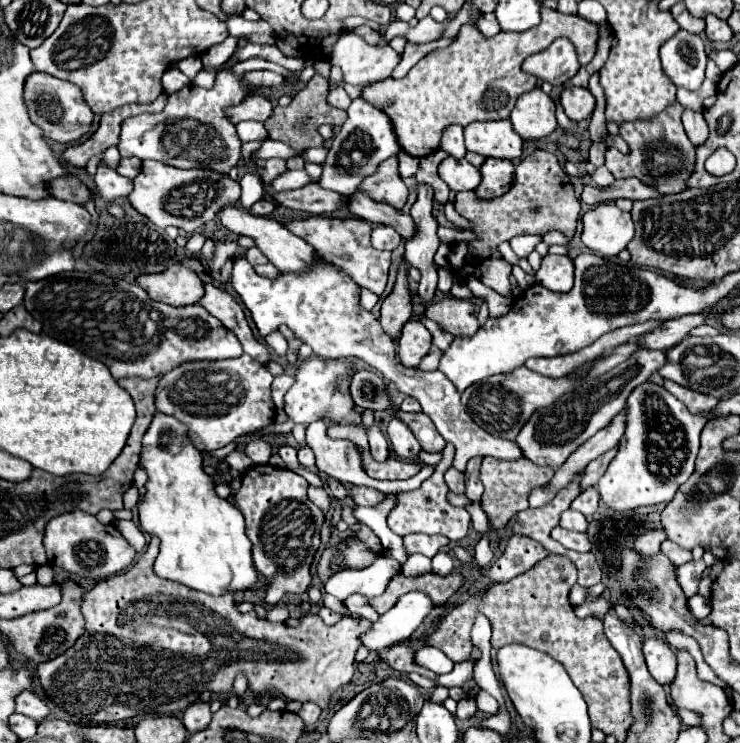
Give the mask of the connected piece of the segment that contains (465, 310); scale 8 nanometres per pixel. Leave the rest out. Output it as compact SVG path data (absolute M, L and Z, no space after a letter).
M443 296L437 302L431 302L425 308L425 316L439 322L443 330L451 332L453 336L473 336L479 330L473 302L461 300L455 296Z

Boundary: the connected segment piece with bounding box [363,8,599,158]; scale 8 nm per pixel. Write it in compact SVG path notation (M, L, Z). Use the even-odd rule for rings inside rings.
M549 8L541 10L541 24L537 28L521 34L505 32L503 36L485 38L475 26L465 24L453 44L427 54L401 80L387 78L367 86L363 98L391 118L399 146L407 154L423 158L439 148L441 134L451 124L467 126L475 120L509 118L517 98L535 88L535 76L521 70L523 60L545 50L559 36L565 36L575 44L579 64L585 66L597 52L599 24Z

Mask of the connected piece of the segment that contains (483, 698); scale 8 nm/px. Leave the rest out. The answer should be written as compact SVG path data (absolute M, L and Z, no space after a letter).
M481 690L475 700L477 700L477 706L479 706L481 712L485 712L485 714L497 714L499 712L499 702L487 692Z

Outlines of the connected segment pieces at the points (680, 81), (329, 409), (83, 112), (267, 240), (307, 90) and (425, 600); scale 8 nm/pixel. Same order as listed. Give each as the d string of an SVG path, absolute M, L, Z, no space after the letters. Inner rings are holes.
M679 30L659 50L663 70L675 86L697 90L705 80L705 46L697 34Z
M311 356L307 360L299 362L299 368L295 372L295 384L285 394L285 412L287 416L297 424L311 424L317 420L329 420L336 425L361 424L361 412L355 410L351 394L341 394L337 390L339 378L353 378L357 370L353 368L353 362L349 358L339 360L323 360L317 356Z
M33 72L29 76L29 82L25 84L25 104L33 124L37 124L45 132L45 138L53 142L69 144L91 130L93 112L85 104L85 98L81 96L79 88L65 80L57 80L55 76L49 76L45 72Z
M225 206L217 212L217 216L219 216L221 226L227 228L229 232L233 232L237 236L249 236L255 242L255 246L269 258L269 262L281 272L301 272L309 264L313 264L313 260L315 260L313 248L305 240L301 240L299 236L291 234L285 226L281 226L281 222L277 222L273 218L255 216L247 210L243 210L241 206Z
M315 74L309 80L309 84L303 90L297 92L297 96L291 100L289 106L285 106L285 108L275 106L273 108L273 114L265 120L265 128L269 132L269 138L285 142L299 152L303 152L307 148L313 148L313 146L323 146L325 142L319 136L317 126L321 126L321 124L341 126L345 122L345 110L337 110L337 108L331 108L327 104L327 92L329 92L329 82L323 76Z
M409 592L401 596L391 610L379 616L379 620L373 622L371 630L363 632L359 640L369 650L379 650L385 646L399 644L419 628L419 624L427 618L431 610L433 604L429 596L421 592Z

